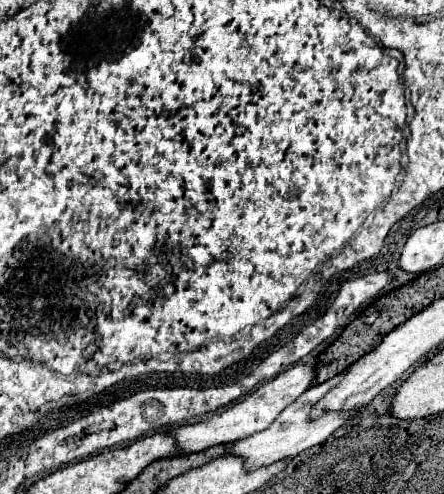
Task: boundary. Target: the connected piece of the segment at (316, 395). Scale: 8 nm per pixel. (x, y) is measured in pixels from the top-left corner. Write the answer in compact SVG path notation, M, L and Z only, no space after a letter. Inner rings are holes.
M341 374L319 384L319 386L311 386L311 390L303 392L297 402L293 402L291 406L287 406L287 410L283 410L279 414L279 418L275 418L275 422L259 432L259 434L253 434L253 436L247 436L247 438L241 438L239 442L233 442L229 448L227 448L227 454L229 456L237 456L237 458L243 458L245 462L245 470L257 470L257 468L263 468L263 466L269 466L273 462L279 462L279 460L287 460L287 458L295 458L297 454L301 454L303 450L315 446L315 444L321 444L325 442L337 428L341 428L349 418L353 418L357 412L341 412L341 414L335 414L335 412L329 412L325 414L323 418L319 420L311 420L309 418L309 412L313 410L313 406L317 404L319 398L325 396L325 392L329 388L333 388L337 382L341 382Z

